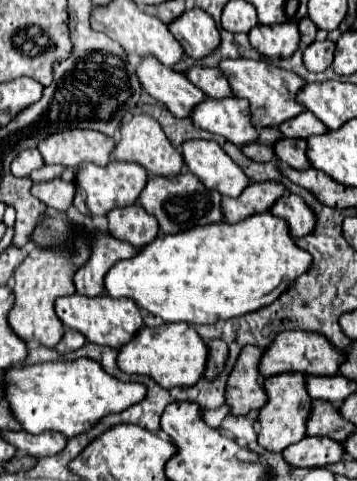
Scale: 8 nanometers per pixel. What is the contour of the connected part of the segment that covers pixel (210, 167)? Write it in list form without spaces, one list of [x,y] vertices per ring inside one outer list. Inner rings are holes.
[[[185,141],[181,155],[189,171],[205,183],[205,187],[219,191],[227,197],[239,197],[249,179],[241,167],[215,143],[215,141]]]

